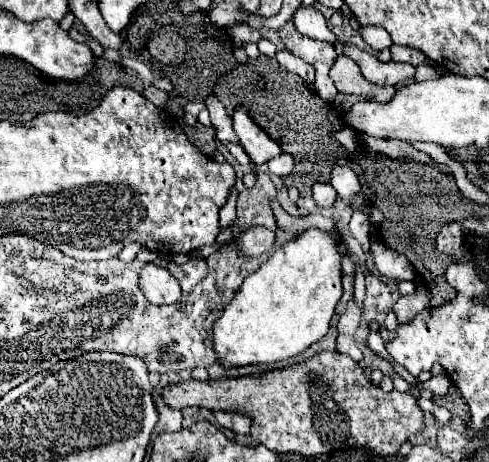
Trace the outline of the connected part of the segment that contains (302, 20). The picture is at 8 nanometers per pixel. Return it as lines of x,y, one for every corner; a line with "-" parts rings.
299,6
299,10
293,16
293,22
301,34
313,40
330,43
337,41
336,35
325,24
325,18
321,16
321,12
315,6

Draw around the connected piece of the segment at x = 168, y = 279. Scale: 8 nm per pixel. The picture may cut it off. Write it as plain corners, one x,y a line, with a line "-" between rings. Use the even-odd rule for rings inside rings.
145,264
139,276
139,288
151,304
175,304
181,298
181,286
169,270

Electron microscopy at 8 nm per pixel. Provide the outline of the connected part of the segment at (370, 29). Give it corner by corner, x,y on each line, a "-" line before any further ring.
361,26
359,34
377,52
391,46
391,38
389,38
389,34
381,26

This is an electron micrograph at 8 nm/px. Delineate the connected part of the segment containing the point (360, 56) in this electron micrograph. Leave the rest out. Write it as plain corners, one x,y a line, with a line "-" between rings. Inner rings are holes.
347,44
343,50
345,56
349,56
359,70
363,70
363,76
379,86
403,86
409,84
415,78
415,68
411,64
401,64
401,62
381,62
377,56
371,56
369,52
359,50
357,46

